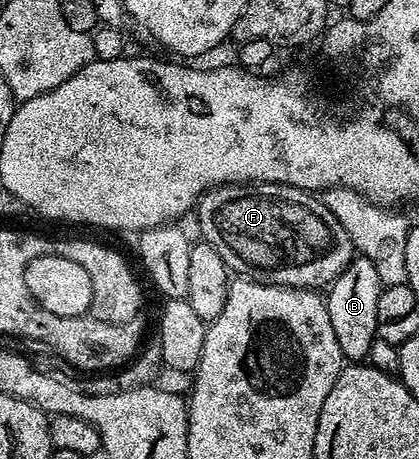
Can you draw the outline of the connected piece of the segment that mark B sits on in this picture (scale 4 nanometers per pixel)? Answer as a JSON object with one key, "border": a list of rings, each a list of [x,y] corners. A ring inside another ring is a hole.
{"border":[[[359,255],[349,263],[347,270],[326,290],[325,300],[329,319],[333,323],[333,332],[337,334],[337,343],[341,343],[341,351],[348,362],[362,362],[366,358],[369,347],[377,340],[377,299],[382,288],[384,286],[373,263],[369,263],[369,259]]]}

